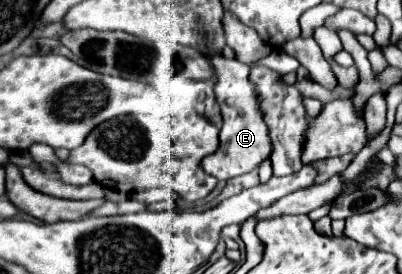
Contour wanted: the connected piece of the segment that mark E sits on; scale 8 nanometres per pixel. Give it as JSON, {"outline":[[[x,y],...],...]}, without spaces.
{"outline":[[[208,56],[208,58],[212,60],[218,74],[214,82],[214,92],[222,112],[222,128],[220,128],[220,148],[202,160],[202,168],[224,182],[228,178],[258,168],[272,154],[272,140],[264,124],[264,114],[258,104],[258,94],[252,82],[248,80],[250,68],[246,64],[240,64],[236,58],[234,60],[226,60],[222,56]]]}

